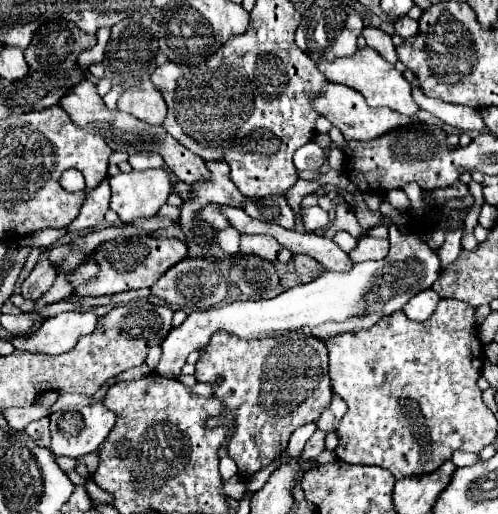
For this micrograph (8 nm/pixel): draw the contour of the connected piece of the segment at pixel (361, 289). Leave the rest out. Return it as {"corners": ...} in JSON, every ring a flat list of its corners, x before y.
{"corners":[[392,224,388,226,388,230,390,230,390,252,384,260,360,262,350,272,328,272,326,270,314,282,294,286,292,290,286,290,286,292,282,292,282,294,278,294,276,298,270,298,270,300,232,302,232,304,226,304,222,308,196,310,196,312,188,314,184,324,178,326,178,328,172,328,170,336,166,336,166,340,162,342,162,358,156,366,156,372,160,376,166,376,166,378,178,378,180,368,184,366,188,354,192,350,204,348,210,342,210,338,216,330,234,332,240,338,262,338,262,336,278,336,278,334,286,334,286,332,304,332,304,334,312,334,312,336,318,336,318,338,326,340,326,336,370,328,382,316,398,312,412,296,432,288,432,284,440,276,440,262,438,262,438,254,418,236,404,234,404,232,398,230,398,226,392,226]]}

